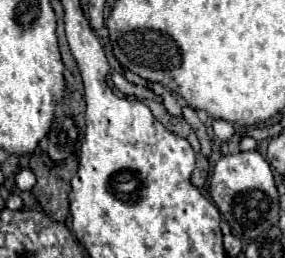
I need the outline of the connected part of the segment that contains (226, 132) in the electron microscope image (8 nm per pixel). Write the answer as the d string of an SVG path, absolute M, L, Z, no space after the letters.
M215 120L215 122L213 122L213 132L215 132L215 136L217 136L219 140L227 142L227 140L231 140L231 136L233 136L235 128L233 128L233 124L231 124L231 122Z

